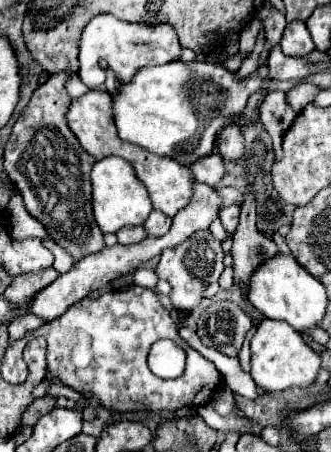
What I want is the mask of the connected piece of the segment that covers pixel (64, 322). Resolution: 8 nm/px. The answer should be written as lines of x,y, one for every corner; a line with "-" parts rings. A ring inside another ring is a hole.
131,285
129,289
109,291
109,293
101,295
101,297
97,297
97,299
83,299
83,301
71,305
59,319
55,319
55,321
51,321
51,323
45,323
43,327
35,329
35,337
45,337
47,343
49,343
49,347
47,347
47,371
49,371
51,375
59,377
63,383
67,383
69,387
73,387
75,391
79,391
81,395
85,395
85,397
89,397
89,399
91,399
91,397
97,397
101,405
105,405
105,407
109,407
109,409
113,409
113,411
119,411
119,413
125,413
125,411
143,411
143,409
153,409
153,411
159,411
159,409
173,409
173,411
175,411
175,409
183,409
183,407
191,407
191,405
203,405
205,401
207,401
207,403
211,401
215,389
221,385
221,379
217,377
217,367
215,367
211,361
207,361
205,357
201,357
195,349
191,349
191,347
179,337
179,327
177,327
175,321
171,319
169,311
161,307
161,303
159,303
159,299
157,299
157,295
155,295
155,291
149,291
149,289
145,289
145,287
-
159,339
173,339
175,343
183,343
183,351
187,353
187,365
185,365
185,373
183,373
181,377
171,379
171,381
165,381
165,379
155,377
155,375
151,373
151,369
147,367
149,349
151,349
151,345
153,345
155,341
159,341

